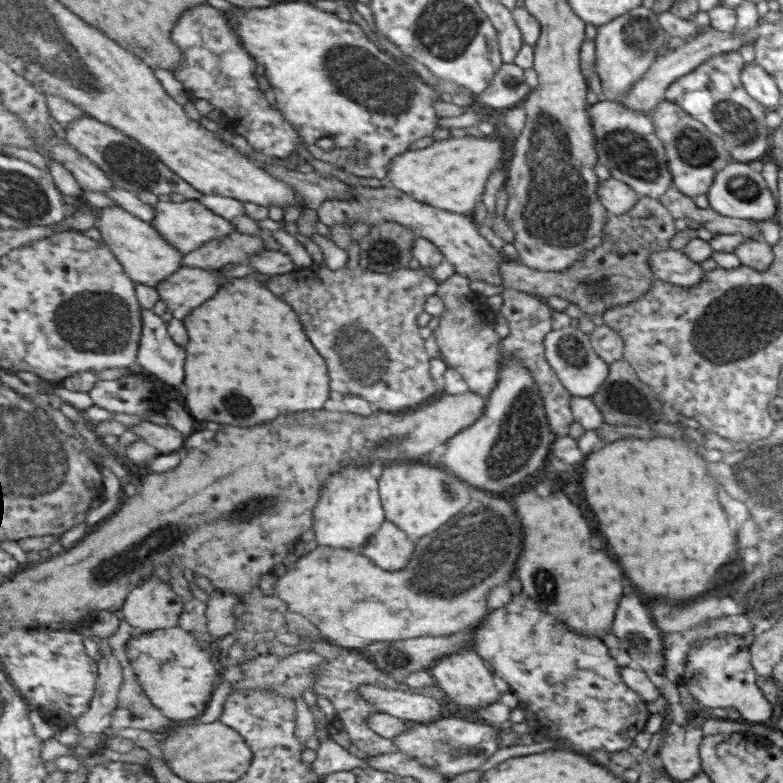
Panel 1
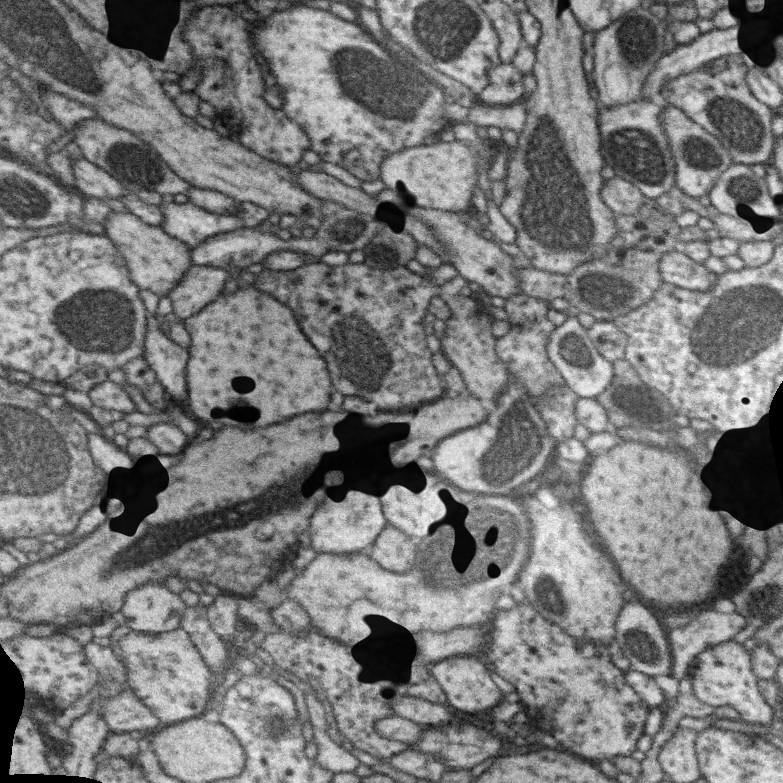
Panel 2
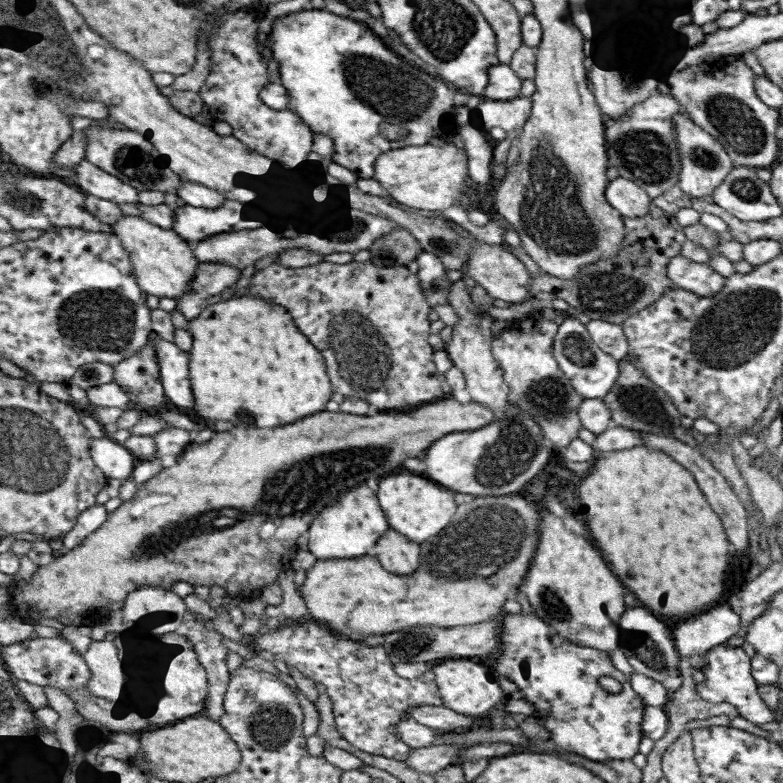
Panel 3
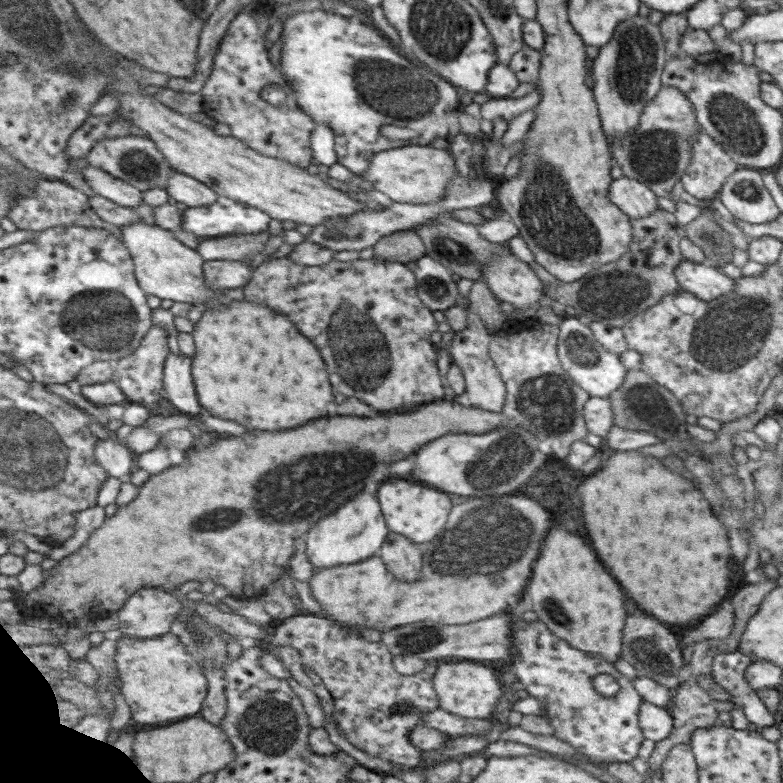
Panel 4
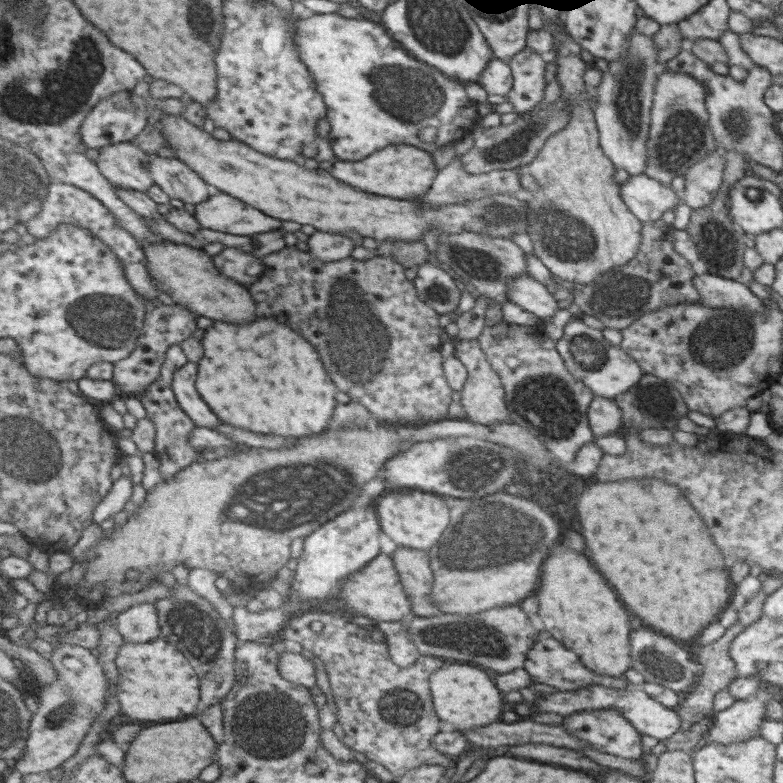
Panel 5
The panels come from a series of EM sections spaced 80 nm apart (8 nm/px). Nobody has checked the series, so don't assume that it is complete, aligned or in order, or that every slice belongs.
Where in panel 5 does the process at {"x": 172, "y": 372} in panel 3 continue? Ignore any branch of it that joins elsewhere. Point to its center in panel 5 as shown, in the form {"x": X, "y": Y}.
{"x": 185, "y": 382}

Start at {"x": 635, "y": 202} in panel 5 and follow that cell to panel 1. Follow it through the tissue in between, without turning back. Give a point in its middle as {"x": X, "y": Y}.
{"x": 617, "y": 198}

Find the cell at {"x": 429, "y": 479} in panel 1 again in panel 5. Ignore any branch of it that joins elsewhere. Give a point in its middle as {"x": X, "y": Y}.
{"x": 415, "y": 519}

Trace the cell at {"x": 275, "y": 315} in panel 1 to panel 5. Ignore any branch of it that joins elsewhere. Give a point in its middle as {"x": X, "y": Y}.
{"x": 262, "y": 376}

